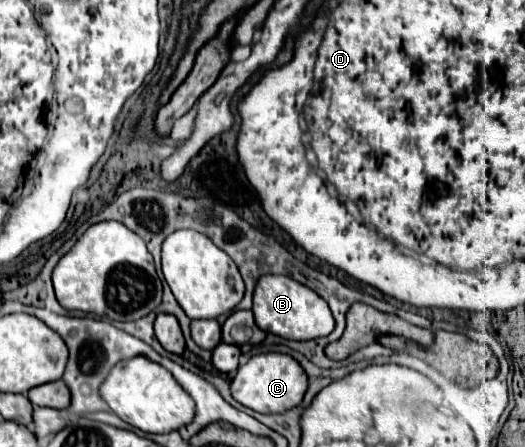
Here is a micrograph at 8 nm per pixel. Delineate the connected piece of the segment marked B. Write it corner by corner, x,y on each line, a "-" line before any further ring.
261,276
253,294
253,314
261,330
287,340
313,340
333,332
335,320
325,300
289,276

